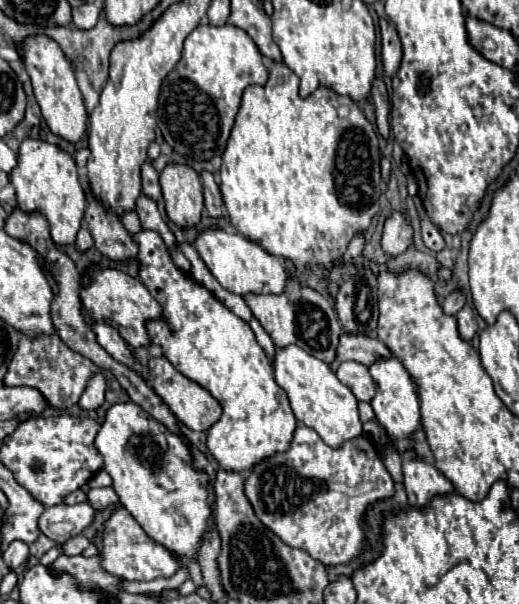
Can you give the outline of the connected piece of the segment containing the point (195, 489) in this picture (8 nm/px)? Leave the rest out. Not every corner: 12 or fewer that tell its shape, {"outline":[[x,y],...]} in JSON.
{"outline":[[131,401],[95,445],[119,501],[173,555],[211,529],[189,445]]}

